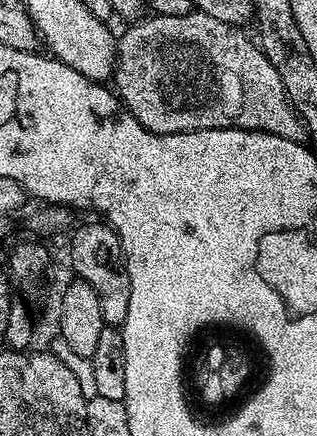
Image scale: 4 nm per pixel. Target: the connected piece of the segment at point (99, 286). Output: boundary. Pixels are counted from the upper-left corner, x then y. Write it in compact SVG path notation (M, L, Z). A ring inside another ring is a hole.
M97 221L81 225L74 231L73 238L69 241L69 261L77 272L74 274L87 282L95 295L99 295L99 308L103 310L106 326L120 327L127 319L127 306L131 303L131 287L125 273L121 238L108 223Z

